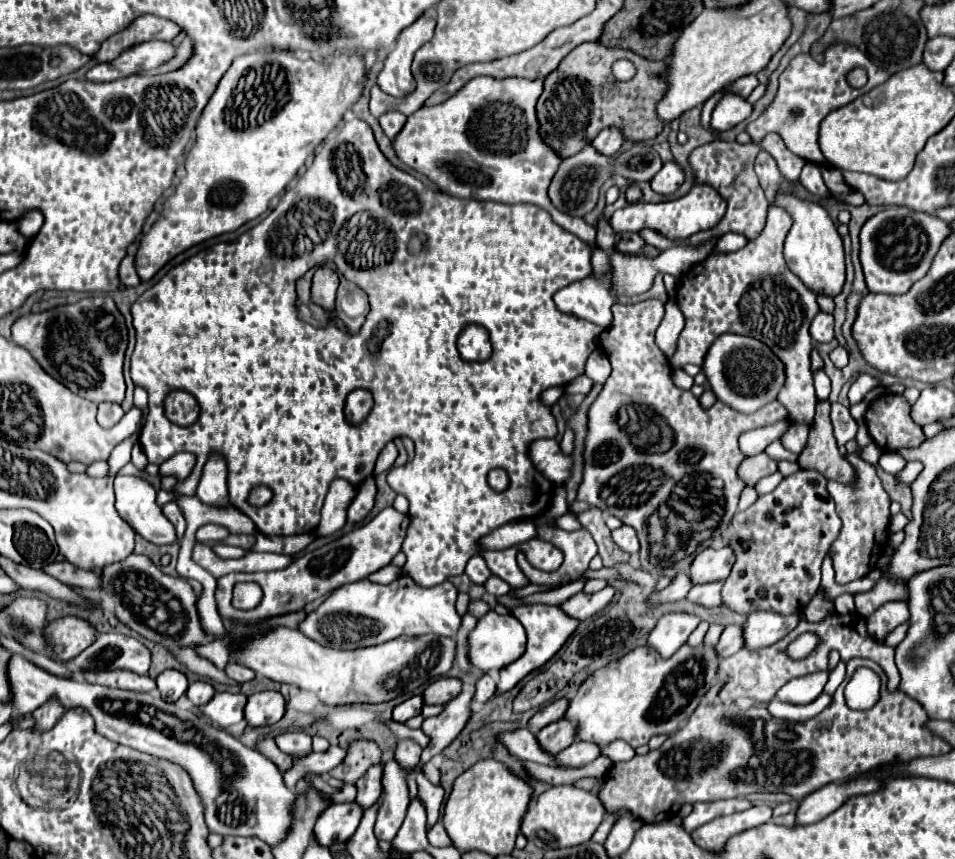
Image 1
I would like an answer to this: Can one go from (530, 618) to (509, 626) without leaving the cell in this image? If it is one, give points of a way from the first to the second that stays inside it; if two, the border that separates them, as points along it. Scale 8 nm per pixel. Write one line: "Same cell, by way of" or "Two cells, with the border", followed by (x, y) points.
Two cells, with the border (502, 669), (518, 660), (526, 650), (527, 633), (522, 623), (520, 623), (520, 621), (516, 619), (516, 616), (514, 614), (512, 614)

